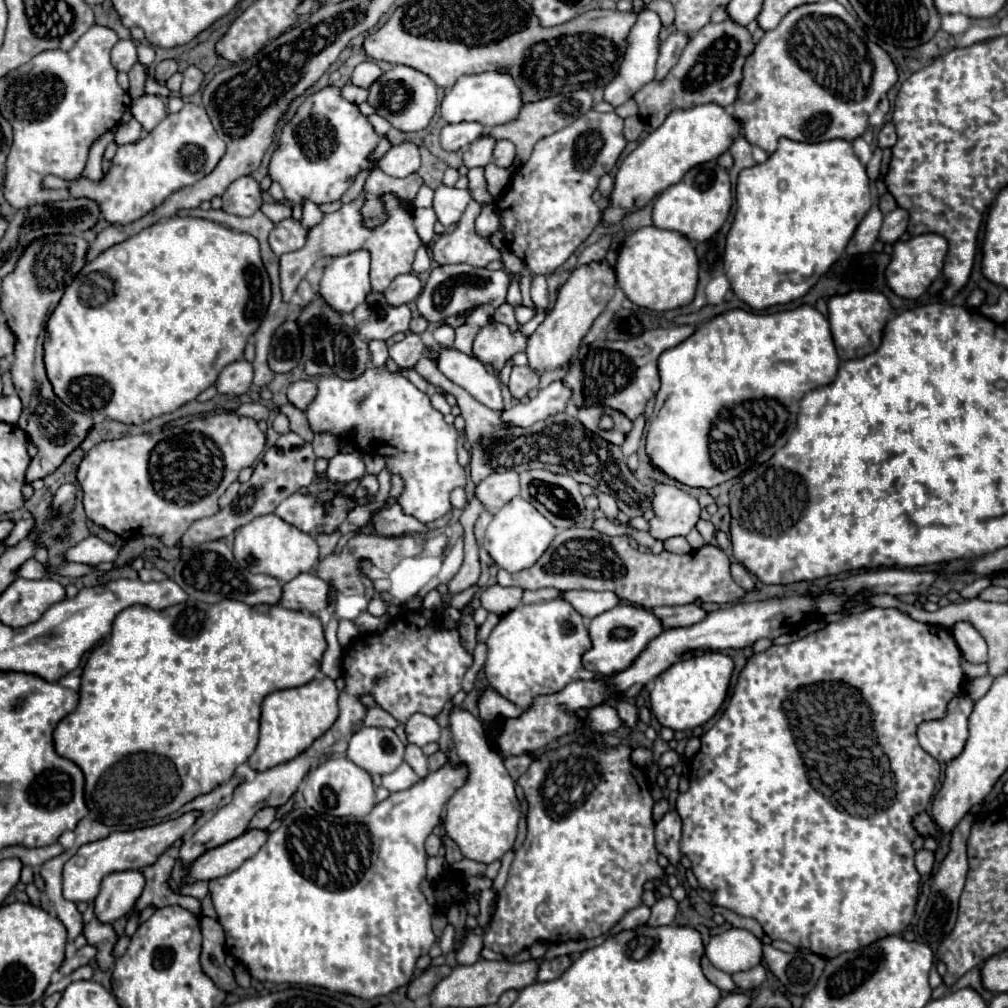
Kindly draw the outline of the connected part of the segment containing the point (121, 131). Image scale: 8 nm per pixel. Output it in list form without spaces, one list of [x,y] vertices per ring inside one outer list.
[[[133,118],[133,120],[129,120],[127,124],[119,124],[119,126],[117,126],[115,144],[117,144],[117,146],[131,144],[131,142],[137,142],[141,136],[143,136],[143,128],[141,128],[141,124]]]

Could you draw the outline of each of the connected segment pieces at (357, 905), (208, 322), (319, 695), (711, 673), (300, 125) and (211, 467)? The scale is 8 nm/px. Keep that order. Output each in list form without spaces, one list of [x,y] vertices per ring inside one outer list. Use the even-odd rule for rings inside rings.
[[[449,760],[441,768],[431,770],[425,780],[419,780],[409,790],[395,792],[387,800],[375,804],[375,808],[367,816],[337,818],[337,816],[317,814],[313,808],[291,810],[283,818],[283,824],[275,832],[271,832],[267,844],[253,858],[245,860],[235,872],[209,882],[211,900],[213,900],[215,912],[219,916],[217,920],[225,930],[225,944],[227,944],[229,954],[235,960],[239,960],[253,978],[257,978],[261,982],[267,980],[267,982],[275,982],[275,984],[289,982],[289,984],[321,986],[321,988],[331,990],[331,992],[347,992],[347,994],[353,994],[353,996],[363,998],[363,1000],[373,1000],[373,998],[379,998],[379,996],[387,996],[395,988],[409,984],[417,958],[427,954],[429,948],[435,942],[435,936],[433,936],[433,930],[431,930],[431,910],[429,910],[429,904],[427,904],[427,900],[425,900],[425,896],[419,888],[419,884],[427,876],[427,868],[425,868],[427,854],[425,854],[423,844],[425,844],[427,836],[433,832],[433,828],[439,824],[439,816],[443,812],[443,806],[465,784],[467,778],[469,778],[467,766],[463,762],[451,762]]]
[[[169,218],[163,222],[157,222],[139,234],[131,236],[129,240],[111,246],[103,254],[99,254],[95,260],[87,262],[85,268],[79,272],[83,276],[77,276],[73,284],[65,290],[59,306],[49,318],[47,324],[47,340],[45,340],[45,370],[49,376],[49,382],[53,384],[55,396],[63,402],[69,404],[75,412],[81,414],[101,414],[109,420],[123,422],[123,424],[145,424],[151,418],[175,412],[183,404],[195,400],[205,388],[215,384],[219,372],[239,360],[243,356],[243,348],[247,344],[247,338],[259,328],[261,318],[267,312],[269,300],[271,300],[271,288],[269,288],[269,278],[263,268],[261,256],[259,256],[259,242],[237,230],[223,228],[217,222],[203,220],[203,218]]]
[[[325,676],[323,680],[311,680],[309,684],[297,688],[271,692],[261,706],[261,736],[255,752],[249,758],[249,766],[257,772],[263,772],[295,758],[305,748],[309,748],[309,744],[325,730],[329,730],[337,720],[337,696],[339,690],[329,676]]]
[[[705,652],[689,660],[679,660],[661,672],[651,690],[651,714],[661,726],[671,730],[689,730],[703,726],[723,704],[733,674],[733,660],[723,652]]]
[[[327,86],[307,96],[295,116],[283,126],[267,174],[273,182],[281,184],[291,206],[305,204],[307,200],[315,204],[337,202],[363,170],[377,168],[377,160],[371,156],[379,140],[381,136],[373,130],[367,116],[361,114],[357,104],[345,100],[341,88]]]
[[[217,414],[217,416],[211,416],[211,418],[199,418],[199,420],[191,420],[187,422],[185,426],[179,426],[179,428],[165,428],[165,430],[159,430],[159,432],[153,432],[153,434],[141,434],[141,436],[127,436],[127,438],[119,438],[119,440],[111,440],[111,442],[101,442],[97,446],[93,446],[85,458],[81,460],[79,468],[77,468],[77,482],[83,490],[83,508],[85,508],[85,514],[91,522],[95,522],[97,526],[101,528],[107,528],[109,532],[117,534],[119,538],[123,540],[131,540],[131,538],[137,538],[137,536],[147,536],[147,534],[155,534],[161,538],[161,542],[165,546],[173,546],[177,544],[177,540],[181,538],[181,534],[199,518],[207,518],[207,516],[213,516],[217,510],[219,510],[219,496],[227,490],[227,486],[231,482],[235,482],[239,478],[239,472],[251,464],[255,464],[255,460],[259,458],[259,454],[263,452],[263,446],[265,446],[265,434],[257,428],[257,422],[251,420],[251,418],[243,418],[243,416],[235,416],[235,414]]]

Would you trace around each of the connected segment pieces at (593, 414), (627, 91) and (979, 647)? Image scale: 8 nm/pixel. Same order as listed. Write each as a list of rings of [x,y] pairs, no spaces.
[[[591,406],[591,408],[581,408],[577,412],[577,420],[591,430],[593,434],[601,436],[603,440],[621,446],[631,432],[631,420],[623,416],[621,412],[605,406]]]
[[[645,10],[639,14],[631,34],[629,34],[629,48],[625,52],[625,60],[619,68],[619,74],[611,80],[611,84],[607,84],[605,88],[605,102],[609,102],[613,108],[621,106],[623,102],[627,102],[629,98],[635,96],[637,90],[641,90],[647,82],[653,80],[655,76],[655,62],[657,62],[657,54],[659,54],[659,32],[661,32],[661,22],[657,18],[655,12]]]
[[[957,622],[951,628],[953,628],[953,636],[955,636],[955,640],[957,640],[965,660],[969,660],[973,664],[987,662],[987,644],[985,644],[985,638],[977,632],[977,628],[973,628],[973,624]]]

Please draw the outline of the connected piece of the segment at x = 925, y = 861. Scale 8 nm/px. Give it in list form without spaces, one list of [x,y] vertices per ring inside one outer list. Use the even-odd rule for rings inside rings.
[[[919,850],[915,854],[915,868],[919,874],[929,874],[931,868],[933,868],[933,852],[927,852],[927,850]]]

